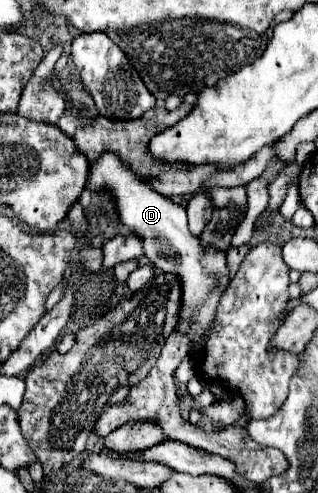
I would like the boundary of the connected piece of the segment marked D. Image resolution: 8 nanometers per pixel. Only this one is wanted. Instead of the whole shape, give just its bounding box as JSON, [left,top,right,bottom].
[88,152,228,364]

